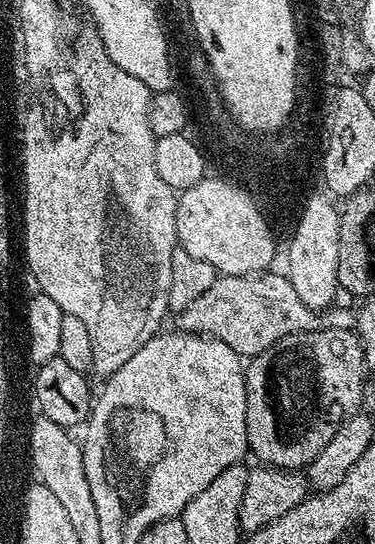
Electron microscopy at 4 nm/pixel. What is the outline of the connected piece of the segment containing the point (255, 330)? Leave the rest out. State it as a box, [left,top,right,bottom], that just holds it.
[179,271,358,357]

